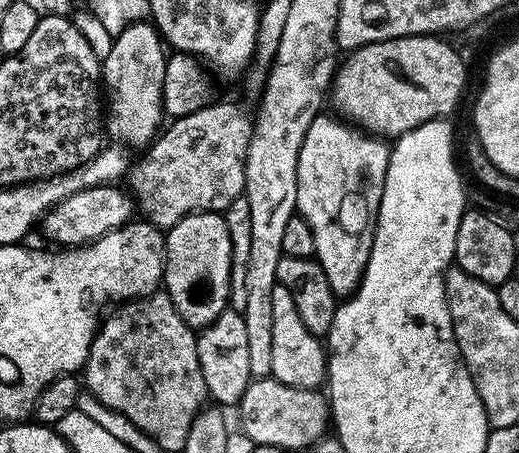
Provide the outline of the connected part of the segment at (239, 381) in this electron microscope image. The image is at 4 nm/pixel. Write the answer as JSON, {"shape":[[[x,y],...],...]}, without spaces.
{"shape":[[[228,307],[211,325],[206,325],[197,337],[197,359],[205,379],[207,396],[216,406],[238,406],[253,380],[249,371],[249,343],[245,339],[245,319],[242,312]]]}

